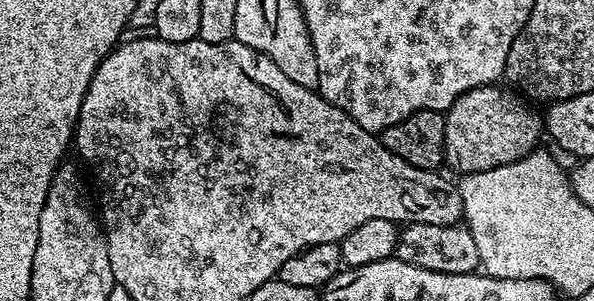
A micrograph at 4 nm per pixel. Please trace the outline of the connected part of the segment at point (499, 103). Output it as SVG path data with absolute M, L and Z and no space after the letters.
M497 83L459 96L445 113L444 164L462 175L492 170L532 152L543 137L545 123L524 101L516 90Z

